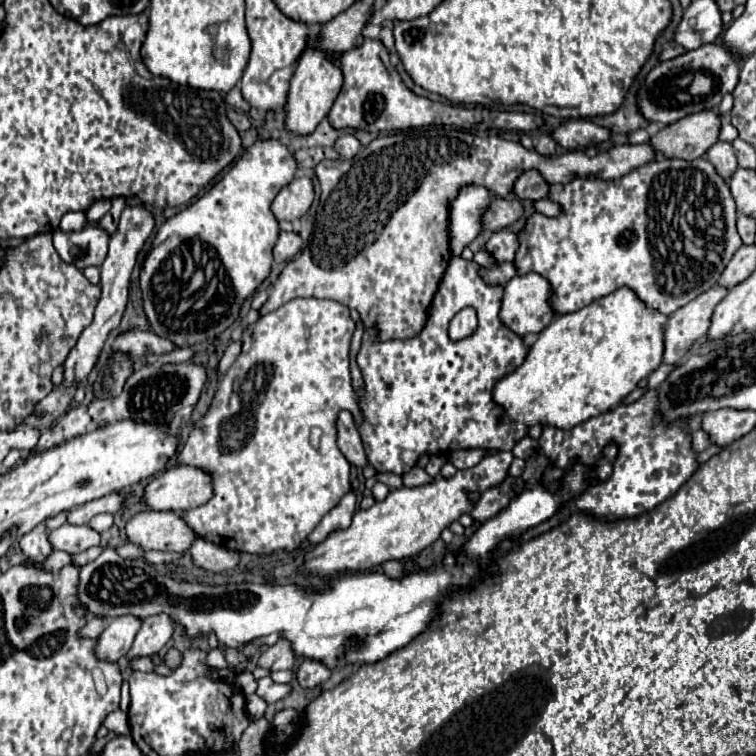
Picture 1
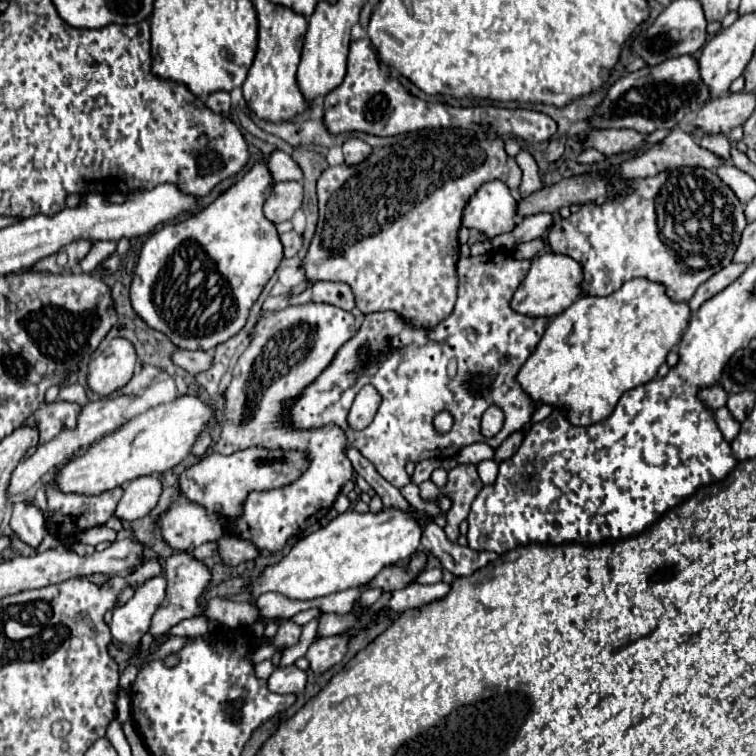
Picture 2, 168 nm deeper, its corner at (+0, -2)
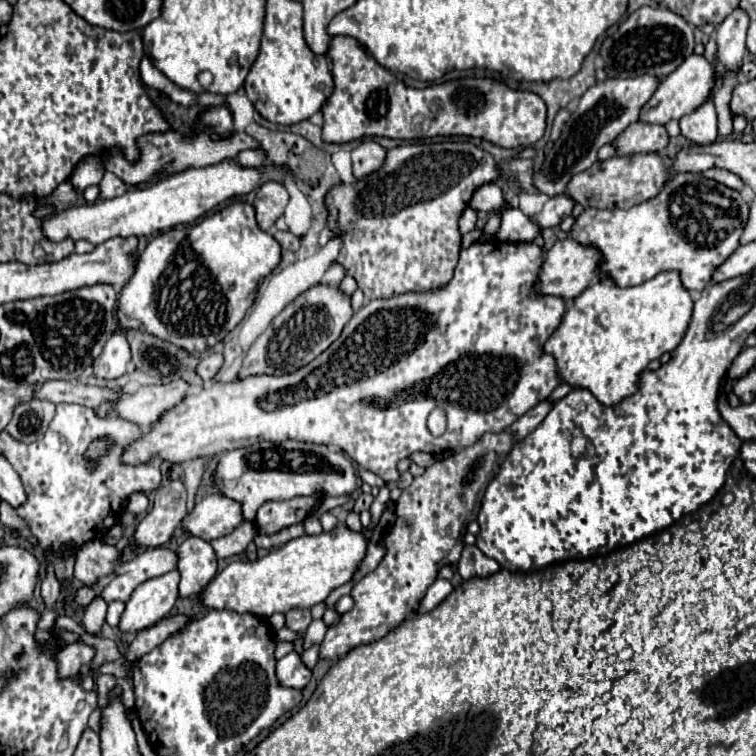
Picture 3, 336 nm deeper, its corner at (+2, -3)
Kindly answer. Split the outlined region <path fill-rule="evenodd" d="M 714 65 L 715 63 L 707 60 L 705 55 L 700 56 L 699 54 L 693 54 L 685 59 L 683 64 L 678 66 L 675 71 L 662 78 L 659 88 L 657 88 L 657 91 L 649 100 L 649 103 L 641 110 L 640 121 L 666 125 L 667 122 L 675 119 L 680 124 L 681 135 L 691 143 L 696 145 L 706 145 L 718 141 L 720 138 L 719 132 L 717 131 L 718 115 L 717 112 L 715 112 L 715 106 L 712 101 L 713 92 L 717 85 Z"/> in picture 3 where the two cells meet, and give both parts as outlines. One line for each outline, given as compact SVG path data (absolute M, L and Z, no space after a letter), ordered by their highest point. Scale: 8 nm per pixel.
M693 54L685 59L675 71L662 78L659 88L649 103L641 110L640 121L666 125L671 120L679 121L683 116L696 112L697 108L712 100L717 85L714 65L715 63L707 60L705 55Z
M709 100L696 112L679 119L681 135L696 145L713 144L720 138L717 117L713 101Z

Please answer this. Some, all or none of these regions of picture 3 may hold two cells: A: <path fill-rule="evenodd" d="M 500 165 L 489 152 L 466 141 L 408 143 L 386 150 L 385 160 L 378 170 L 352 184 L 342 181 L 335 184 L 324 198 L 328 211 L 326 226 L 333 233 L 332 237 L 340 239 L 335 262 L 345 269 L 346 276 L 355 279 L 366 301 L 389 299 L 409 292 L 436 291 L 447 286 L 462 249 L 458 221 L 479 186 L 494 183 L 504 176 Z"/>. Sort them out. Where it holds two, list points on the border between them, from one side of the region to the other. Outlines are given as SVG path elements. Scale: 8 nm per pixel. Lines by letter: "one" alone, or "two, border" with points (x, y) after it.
A: one

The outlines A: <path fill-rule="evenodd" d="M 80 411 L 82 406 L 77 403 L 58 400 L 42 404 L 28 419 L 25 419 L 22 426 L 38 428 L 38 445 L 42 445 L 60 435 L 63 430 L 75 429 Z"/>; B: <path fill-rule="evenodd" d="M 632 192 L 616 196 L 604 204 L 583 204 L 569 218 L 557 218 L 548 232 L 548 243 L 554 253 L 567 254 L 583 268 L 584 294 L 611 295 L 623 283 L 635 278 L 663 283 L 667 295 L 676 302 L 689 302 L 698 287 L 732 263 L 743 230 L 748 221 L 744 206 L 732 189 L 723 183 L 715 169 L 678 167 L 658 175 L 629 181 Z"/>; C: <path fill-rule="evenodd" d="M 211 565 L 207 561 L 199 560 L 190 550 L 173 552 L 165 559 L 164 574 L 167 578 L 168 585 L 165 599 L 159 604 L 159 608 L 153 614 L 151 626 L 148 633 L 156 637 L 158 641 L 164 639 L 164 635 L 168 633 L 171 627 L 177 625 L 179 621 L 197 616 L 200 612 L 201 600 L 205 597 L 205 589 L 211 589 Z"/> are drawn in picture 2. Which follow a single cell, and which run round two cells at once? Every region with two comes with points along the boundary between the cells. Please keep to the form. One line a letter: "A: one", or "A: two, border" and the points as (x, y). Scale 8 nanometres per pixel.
A: one
B: one
C: one

